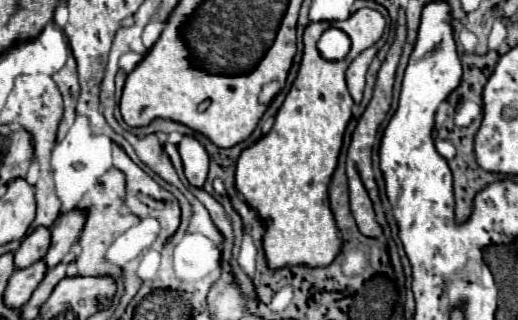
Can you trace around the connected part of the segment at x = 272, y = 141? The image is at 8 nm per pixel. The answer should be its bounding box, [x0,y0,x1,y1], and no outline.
[236,22,352,270]

